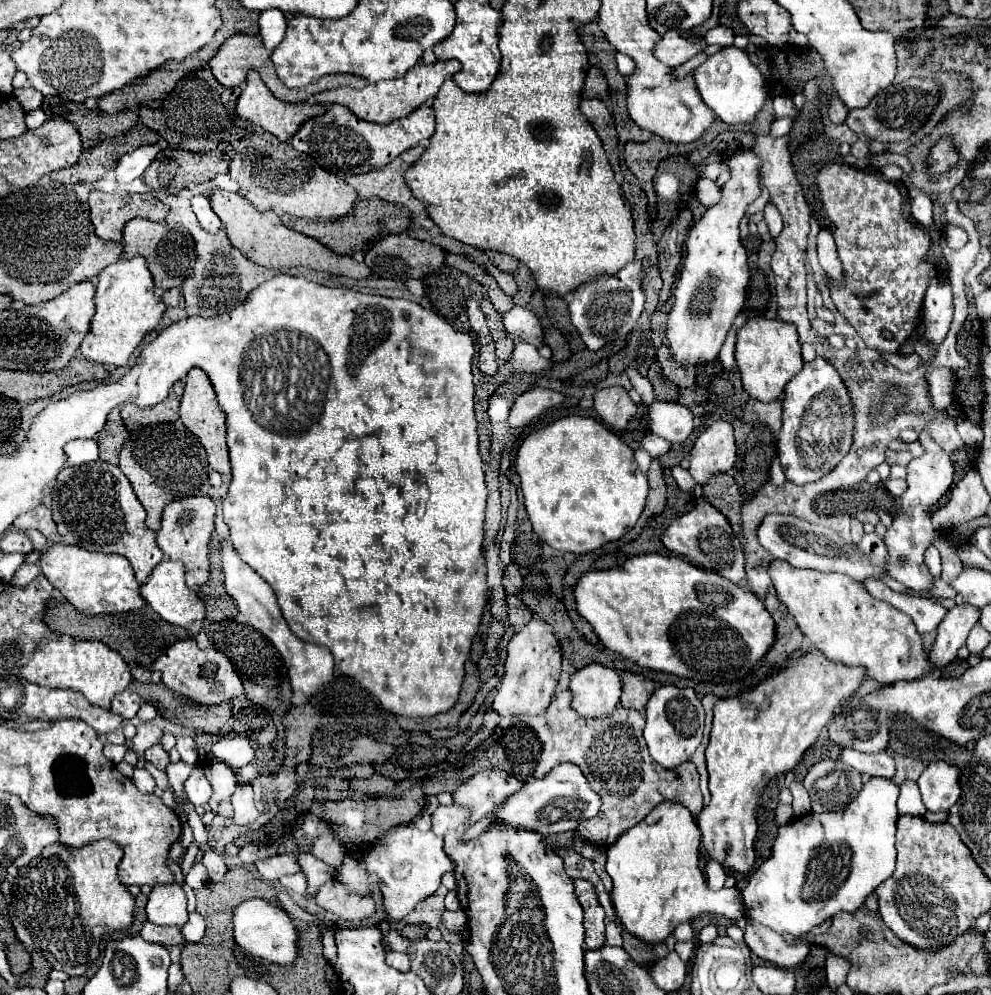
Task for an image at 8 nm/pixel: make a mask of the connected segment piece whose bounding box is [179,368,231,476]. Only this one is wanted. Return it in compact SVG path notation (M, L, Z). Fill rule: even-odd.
M193 368L187 374L185 392L183 392L183 398L181 398L181 408L179 408L179 416L181 416L183 424L185 424L185 428L191 430L201 440L203 448L207 450L209 466L213 470L229 476L231 474L231 464L229 464L229 448L227 448L227 442L225 442L225 432L227 432L225 412L219 408L215 390L211 386L211 380L209 380L209 376L201 368Z

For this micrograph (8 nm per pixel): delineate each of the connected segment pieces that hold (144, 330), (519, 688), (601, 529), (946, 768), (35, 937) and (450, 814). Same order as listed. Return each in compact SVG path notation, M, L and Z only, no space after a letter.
M137 256L131 260L119 260L107 266L97 278L97 312L91 322L91 330L81 344L81 356L85 360L105 366L127 366L129 356L141 344L141 340L157 328L163 318L165 302L155 294L153 276L147 268L145 258Z
M533 618L519 630L507 646L505 676L493 700L493 710L499 716L537 716L547 710L561 674L561 646L547 622Z
M565 416L557 422L529 434L517 452L517 470L525 508L535 534L551 548L573 554L589 554L607 542L619 540L627 528L633 528L645 508L649 492L647 476L637 470L633 450L611 430L593 418Z
M931 762L923 770L917 784L923 796L923 804L929 812L947 812L957 802L961 794L959 774L959 768L945 762Z
M95 840L81 848L67 848L59 842L45 846L37 858L33 858L27 866L19 868L19 876L11 884L9 912L19 942L27 950L43 954L55 970L63 970L69 976L83 976L91 962L99 956L103 938L115 930L125 930L133 924L135 898L117 874L121 858L121 844L111 840Z
M451 804L451 806L439 806L433 812L433 832L437 836L447 834L449 830L461 828L471 816L471 810L459 804Z

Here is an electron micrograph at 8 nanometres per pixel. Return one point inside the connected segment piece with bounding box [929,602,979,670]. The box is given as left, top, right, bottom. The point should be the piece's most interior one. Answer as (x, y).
(953, 631)

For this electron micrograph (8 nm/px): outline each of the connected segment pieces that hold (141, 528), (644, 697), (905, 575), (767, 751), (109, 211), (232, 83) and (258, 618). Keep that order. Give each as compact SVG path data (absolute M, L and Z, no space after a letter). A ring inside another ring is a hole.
M101 460L93 464L93 472L89 474L67 466L57 476L57 488L59 492L53 498L53 518L61 530L63 542L81 546L91 552L125 556L135 570L137 582L145 584L153 568L163 560L163 552L155 542L155 532L147 528L145 510L121 468Z
M623 672L623 674L621 674L621 680L623 680L621 706L643 712L647 700L649 700L651 694L655 692L655 684L653 684L651 680L641 678L639 674L631 674L631 672Z
M927 432L919 436L919 442L925 448L925 454L921 458L913 458L907 466L907 484L909 490L897 498L897 516L893 518L893 526L887 530L885 544L889 548L889 564L887 572L891 578L899 580L907 588L913 590L929 590L933 584L933 576L929 568L923 562L925 550L933 544L933 524L931 524L931 506L935 506L951 488L953 484L953 464L945 450L941 450Z
M809 652L799 662L791 662L779 674L763 680L757 688L745 690L735 698L719 700L713 708L713 730L707 746L707 772L711 802L697 814L695 822L701 830L701 850L717 860L723 868L739 874L747 874L755 862L753 842L757 836L757 806L763 796L763 788L777 774L793 770L803 758L805 750L815 744L819 732L831 722L835 708L855 694L863 684L865 672L861 668L845 668L843 664L829 662L821 652Z
M99 190L89 194L91 220L95 234L103 240L121 242L123 226L133 218L147 218L153 222L165 222L169 206L151 194L127 194L113 196Z
M235 34L233 38L227 38L227 42L221 46L221 50L217 52L217 56L213 56L209 60L209 68L213 72L213 76L217 78L219 84L227 86L227 88L235 88L235 86L241 86L245 82L245 76L249 70L257 70L265 82L265 86L271 90L271 94L283 102L291 102L291 104L297 104L297 102L307 102L315 92L309 92L307 88L301 88L301 90L285 90L285 86L281 86L281 80L277 78L275 70L273 70L273 64L271 64L271 52L263 48L261 44L261 38L259 36L239 36Z
M223 548L221 554L223 554L225 590L233 596L239 618L245 620L245 624L253 626L255 630L259 630L261 634L265 634L267 638L271 638L273 646L277 648L277 652L283 658L283 664L287 668L287 674L289 674L293 690L301 690L307 698L313 698L327 682L333 680L333 656L323 646L301 642L289 630L289 626L287 626L281 610L279 610L277 596L275 596L273 588L257 572L253 572L245 562L241 562L241 558L237 556L235 550Z

